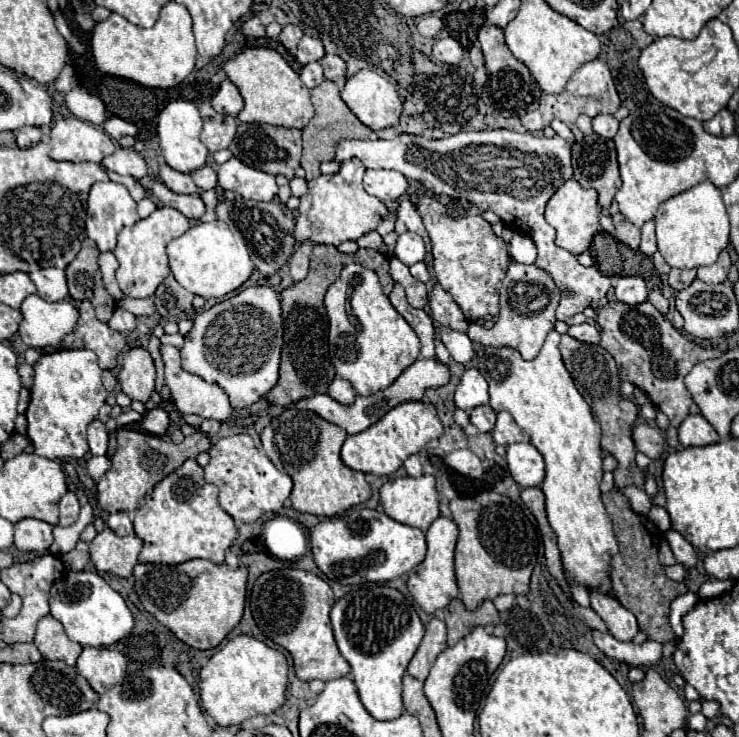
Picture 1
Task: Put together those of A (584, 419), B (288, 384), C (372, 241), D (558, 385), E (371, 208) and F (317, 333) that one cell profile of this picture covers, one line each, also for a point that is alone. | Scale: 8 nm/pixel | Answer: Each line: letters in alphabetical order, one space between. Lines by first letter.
A D
B F
C
E

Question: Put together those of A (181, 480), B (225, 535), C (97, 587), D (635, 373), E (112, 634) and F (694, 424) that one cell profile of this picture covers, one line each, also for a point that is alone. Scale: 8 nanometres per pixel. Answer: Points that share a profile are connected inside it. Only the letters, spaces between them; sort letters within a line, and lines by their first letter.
A B
C E
D
F

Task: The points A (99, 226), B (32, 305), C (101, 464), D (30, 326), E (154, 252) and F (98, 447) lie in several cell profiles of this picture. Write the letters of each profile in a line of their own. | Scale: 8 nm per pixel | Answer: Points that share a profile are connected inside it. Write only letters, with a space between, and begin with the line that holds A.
A
B D
C
E
F

